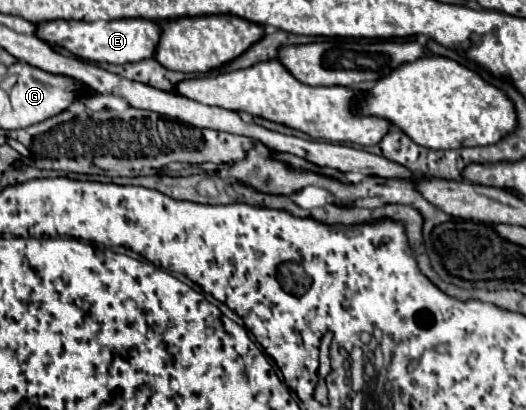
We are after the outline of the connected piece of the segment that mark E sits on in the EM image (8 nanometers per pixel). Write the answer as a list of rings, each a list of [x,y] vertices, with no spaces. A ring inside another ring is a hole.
[[[114,19],[114,21],[50,21],[46,27],[38,27],[38,37],[50,45],[62,45],[76,57],[96,63],[134,63],[150,59],[156,53],[162,37],[162,27],[148,19]]]

